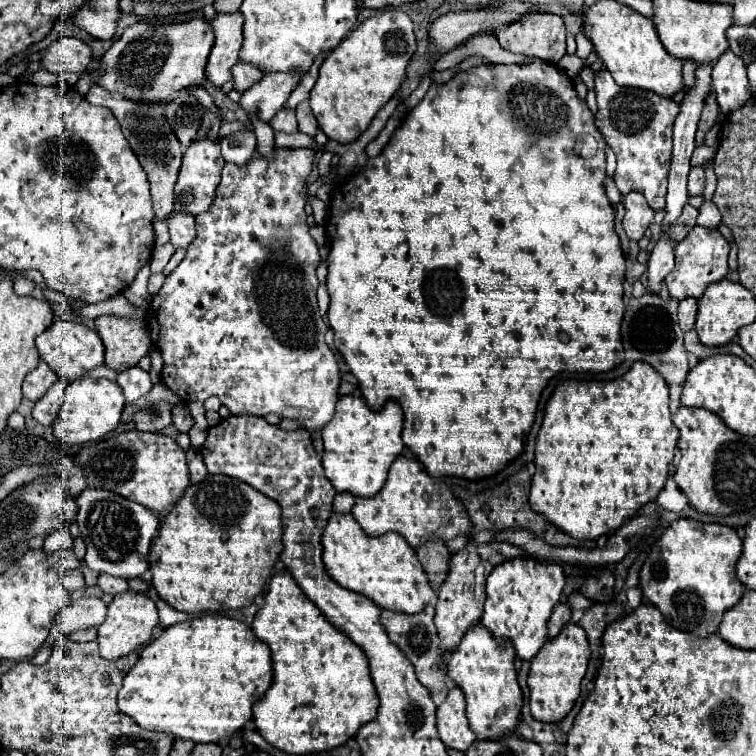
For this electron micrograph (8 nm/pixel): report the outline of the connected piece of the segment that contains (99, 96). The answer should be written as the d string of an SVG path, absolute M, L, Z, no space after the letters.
M92 86L86 94L86 100L90 104L100 104L100 106L110 108L114 112L116 120L120 122L126 140L130 142L134 154L138 156L138 160L148 176L148 182L152 188L152 202L154 202L154 220L160 220L166 214L170 214L174 210L174 186L176 186L180 162L182 162L182 156L186 150L182 144L178 144L176 136L172 134L172 130L162 114L162 108L132 104L132 102L124 100L120 94L110 94L100 86Z

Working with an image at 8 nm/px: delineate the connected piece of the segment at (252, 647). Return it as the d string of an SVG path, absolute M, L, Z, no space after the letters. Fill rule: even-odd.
M206 614L170 628L146 644L140 652L136 666L126 674L118 692L118 708L134 718L144 730L166 732L176 738L192 742L218 742L230 738L252 718L252 704L268 690L272 680L270 648L254 636L254 632L240 620L227 616Z

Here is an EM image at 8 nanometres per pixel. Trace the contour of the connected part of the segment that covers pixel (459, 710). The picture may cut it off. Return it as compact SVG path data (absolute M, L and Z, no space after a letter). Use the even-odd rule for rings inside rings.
M454 686L448 692L446 700L436 708L436 722L438 722L440 740L448 748L456 748L462 752L466 752L468 746L476 740L476 734L472 732L464 710L466 710L464 694L458 686Z

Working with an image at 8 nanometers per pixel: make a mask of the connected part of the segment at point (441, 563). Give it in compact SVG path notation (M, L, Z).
M434 540L434 542L426 542L424 546L416 548L416 556L422 564L422 568L428 574L430 586L434 590L440 588L440 584L444 582L446 574L448 574L448 560L450 560L450 552L444 546L444 542Z

